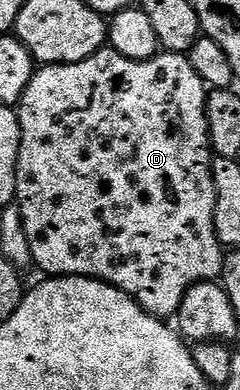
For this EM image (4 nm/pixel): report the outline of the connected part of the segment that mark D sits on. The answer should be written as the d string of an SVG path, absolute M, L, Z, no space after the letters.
M104 46L96 54L75 64L48 64L39 67L18 99L16 111L22 131L18 147L16 205L22 215L24 234L31 246L33 267L47 277L91 276L131 296L139 306L159 318L177 317L184 294L194 284L214 282L221 277L224 245L218 240L214 225L215 186L210 127L206 117L208 86L196 74L189 55L159 51L151 60L124 58L115 48Z

